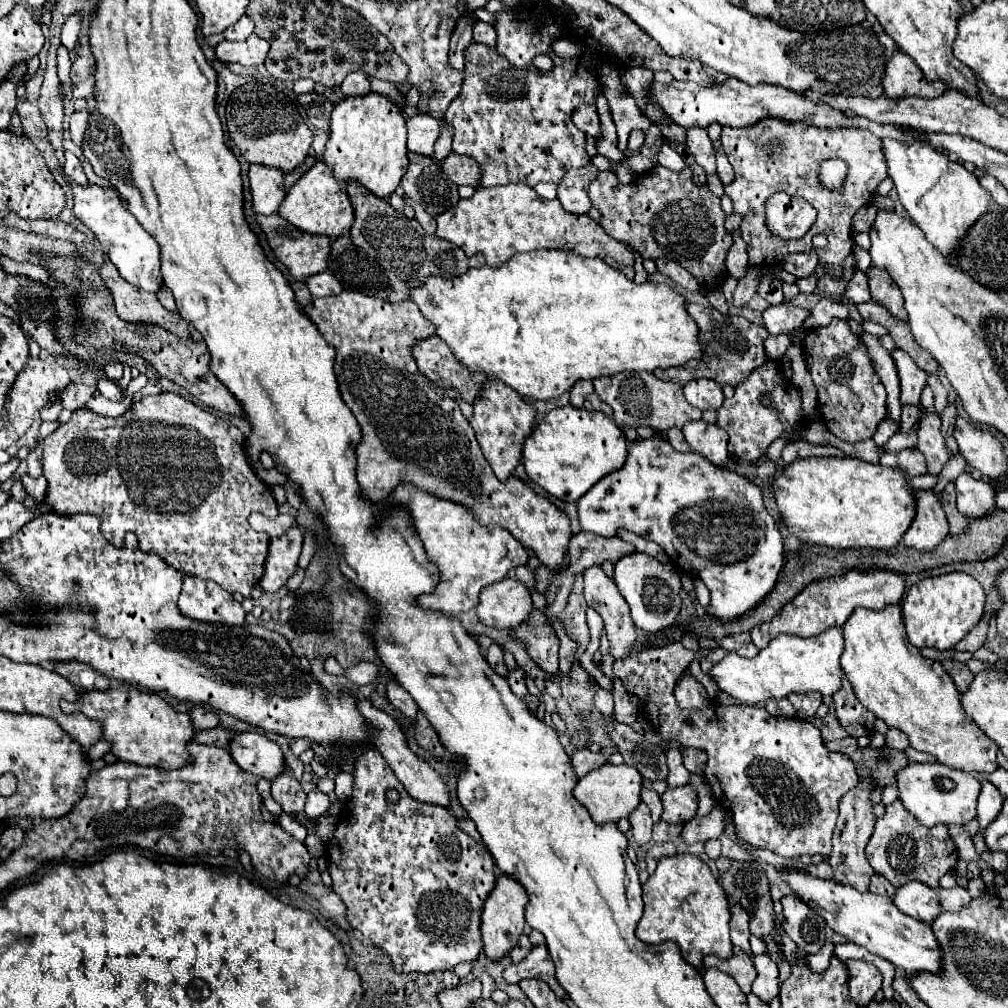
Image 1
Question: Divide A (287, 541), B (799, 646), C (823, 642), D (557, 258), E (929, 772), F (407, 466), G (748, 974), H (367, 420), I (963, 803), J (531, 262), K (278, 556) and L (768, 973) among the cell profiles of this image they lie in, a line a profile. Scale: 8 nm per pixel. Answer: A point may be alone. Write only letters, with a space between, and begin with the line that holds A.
A K
B C
D J
E I
F H
G
L

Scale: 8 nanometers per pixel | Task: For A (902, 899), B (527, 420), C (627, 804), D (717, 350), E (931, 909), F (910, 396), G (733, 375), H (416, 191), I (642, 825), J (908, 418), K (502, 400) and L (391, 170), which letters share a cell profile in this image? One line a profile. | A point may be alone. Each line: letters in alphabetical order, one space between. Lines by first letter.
A E
B K
C
D G
F
H
I
J
L

